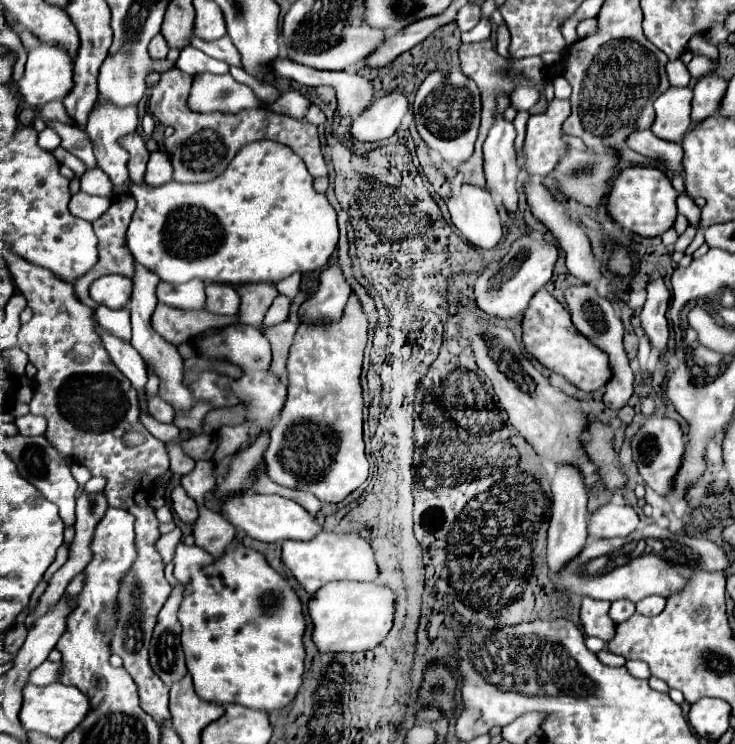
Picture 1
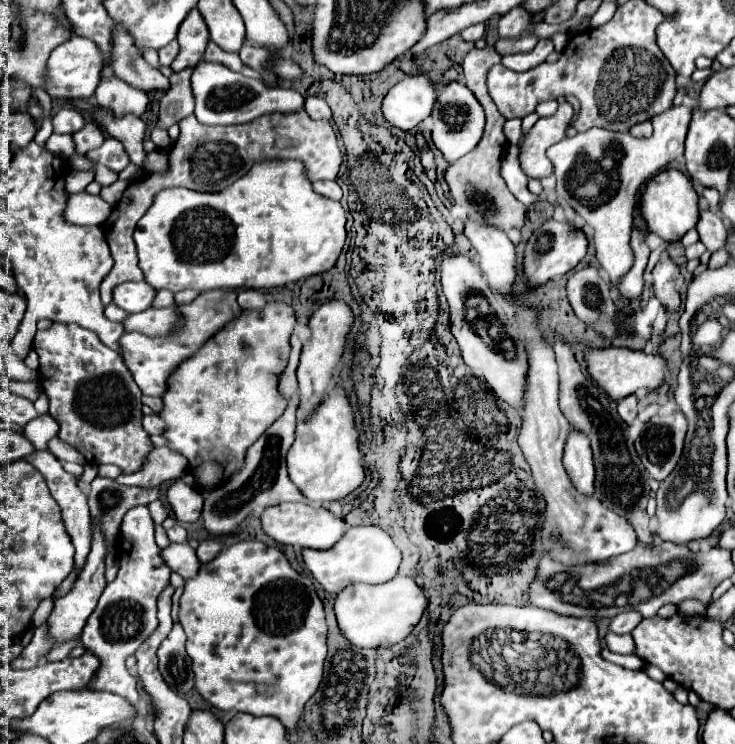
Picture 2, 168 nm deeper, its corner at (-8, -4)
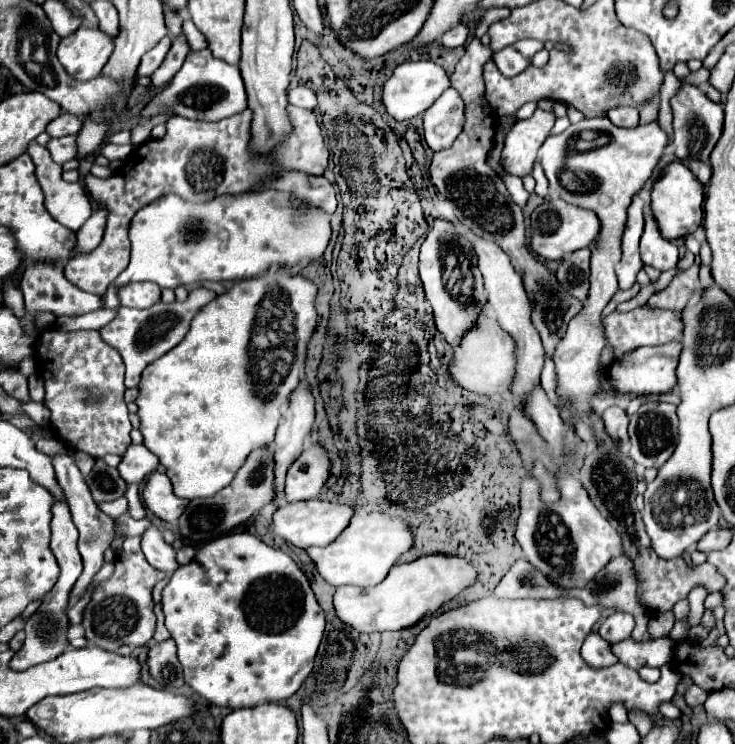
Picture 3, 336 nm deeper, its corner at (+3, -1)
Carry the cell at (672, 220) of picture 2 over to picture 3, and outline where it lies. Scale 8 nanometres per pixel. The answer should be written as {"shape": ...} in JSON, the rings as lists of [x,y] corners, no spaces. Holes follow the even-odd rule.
{"shape":[[[671,162],[651,188],[651,212],[665,240],[675,240],[697,230],[703,222],[703,186],[683,162]]]}

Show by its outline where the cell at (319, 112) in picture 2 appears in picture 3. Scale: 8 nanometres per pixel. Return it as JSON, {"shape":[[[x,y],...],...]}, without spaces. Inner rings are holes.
{"shape":[[[295,88],[289,92],[289,104],[293,106],[299,106],[299,108],[307,108],[307,110],[313,110],[317,106],[317,98],[315,94],[309,90],[309,88]]]}

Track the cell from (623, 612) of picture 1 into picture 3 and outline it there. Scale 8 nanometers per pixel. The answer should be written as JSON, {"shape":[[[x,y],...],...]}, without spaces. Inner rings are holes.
{"shape":[[[613,612],[601,624],[599,636],[603,636],[609,644],[615,644],[615,642],[629,638],[631,632],[633,632],[633,626],[635,626],[633,616],[629,616],[627,612]]]}

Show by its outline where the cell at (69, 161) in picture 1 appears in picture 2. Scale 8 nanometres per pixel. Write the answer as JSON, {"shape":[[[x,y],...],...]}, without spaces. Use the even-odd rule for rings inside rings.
{"shape":[[[97,165],[95,168],[95,181],[102,186],[108,186],[117,181],[118,175],[104,165]]]}

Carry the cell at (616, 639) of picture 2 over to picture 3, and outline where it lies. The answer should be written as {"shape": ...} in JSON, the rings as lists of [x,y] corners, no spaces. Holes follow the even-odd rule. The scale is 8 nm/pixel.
{"shape":[[[633,638],[621,640],[613,644],[613,654],[619,658],[619,662],[627,664],[633,670],[639,670],[641,666],[653,666],[661,668],[673,658],[673,640],[671,638],[661,638],[661,640],[641,640],[635,642]]]}

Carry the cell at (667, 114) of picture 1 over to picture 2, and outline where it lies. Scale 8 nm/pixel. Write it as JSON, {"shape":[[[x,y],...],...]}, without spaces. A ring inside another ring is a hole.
{"shape":[[[680,105],[652,119],[652,137],[638,139],[630,133],[614,133],[592,127],[584,133],[576,133],[574,137],[564,137],[560,143],[548,149],[548,159],[554,165],[558,199],[564,199],[578,215],[582,215],[586,225],[592,227],[598,263],[614,287],[634,263],[630,231],[634,209],[638,205],[638,193],[642,185],[658,173],[658,169],[684,155],[684,139],[690,117],[690,107]]]}

